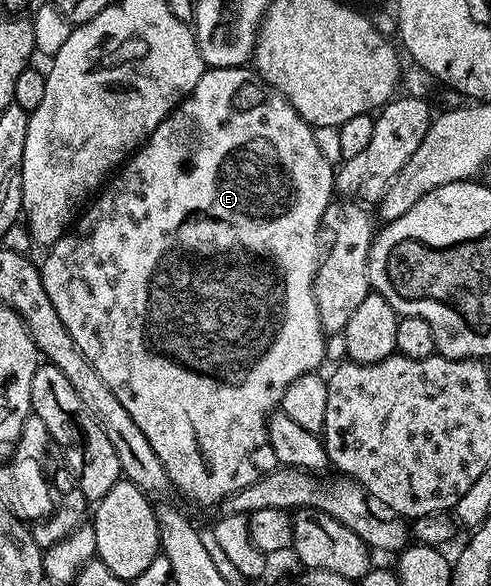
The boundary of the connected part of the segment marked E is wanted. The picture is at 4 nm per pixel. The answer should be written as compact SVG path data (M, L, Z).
M206 68L189 96L108 178L107 184L76 218L72 228L54 245L48 246L46 253L49 254L39 265L43 288L47 290L55 311L59 311L63 327L67 327L71 339L75 339L75 347L83 351L87 363L99 371L103 383L111 387L119 403L123 403L131 419L135 419L139 431L147 435L147 443L151 443L155 455L159 455L159 463L163 463L172 488L201 505L220 506L235 491L251 487L251 483L278 468L275 451L271 451L271 439L267 437L269 415L280 406L287 387L295 383L299 375L322 368L327 334L321 328L313 284L323 256L321 237L325 212L335 197L335 165L323 159L323 151L319 151L319 143L315 143L313 130L314 126L302 119L289 100L275 87L266 85L261 74L252 68Z

